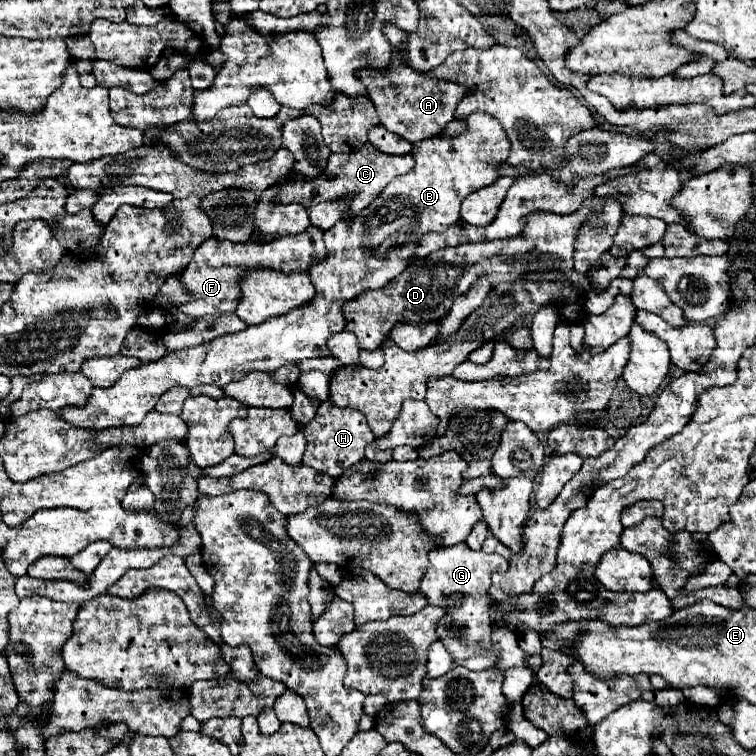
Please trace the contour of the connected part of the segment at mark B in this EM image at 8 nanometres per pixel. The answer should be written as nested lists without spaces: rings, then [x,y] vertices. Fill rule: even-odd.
[[[481,112],[471,114],[467,118],[467,126],[469,126],[469,130],[461,136],[455,136],[455,138],[433,136],[433,138],[425,138],[421,142],[415,142],[413,144],[415,168],[411,172],[395,178],[379,194],[379,198],[375,198],[375,200],[381,200],[379,206],[373,202],[369,208],[363,210],[363,214],[359,214],[351,220],[343,218],[333,228],[325,230],[323,240],[325,240],[329,252],[327,252],[327,258],[323,258],[323,262],[317,262],[309,270],[311,282],[315,287],[315,298],[311,298],[309,304],[303,304],[303,306],[287,312],[285,316],[269,318],[259,326],[247,326],[247,330],[241,330],[235,334],[225,334],[223,338],[213,338],[211,342],[203,342],[203,346],[169,352],[157,362],[149,362],[149,364],[143,364],[135,370],[127,370],[113,386],[95,388],[83,406],[67,406],[67,408],[61,408],[57,414],[65,422],[69,422],[77,428],[87,428],[87,430],[105,430],[105,428],[113,428],[113,426],[133,426],[133,424],[139,424],[145,418],[145,414],[155,408],[159,396],[173,386],[187,386],[187,388],[193,388],[197,384],[225,386],[233,380],[245,378],[245,374],[249,370],[277,370],[279,366],[293,364],[293,362],[303,360],[303,358],[329,356],[331,352],[327,350],[327,338],[331,334],[335,334],[335,330],[339,332],[345,326],[343,302],[359,296],[363,290],[387,286],[387,282],[393,280],[397,274],[401,274],[409,266],[409,262],[413,260],[415,250],[417,250],[417,240],[413,240],[413,242],[401,242],[401,240],[407,240],[409,236],[419,238],[421,234],[427,234],[427,232],[445,232],[449,226],[459,222],[459,206],[461,206],[463,198],[469,196],[471,192],[483,188],[483,186],[489,186],[491,182],[495,182],[499,178],[499,174],[495,172],[495,166],[505,162],[509,156],[509,140],[507,140],[505,130],[501,128],[501,124],[493,116],[481,114]]]

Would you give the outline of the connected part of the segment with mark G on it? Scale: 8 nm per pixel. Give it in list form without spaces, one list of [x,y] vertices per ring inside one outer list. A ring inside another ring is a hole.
[[[465,542],[447,548],[435,548],[429,554],[429,568],[421,580],[419,592],[425,594],[429,604],[443,606],[447,610],[445,618],[439,620],[437,636],[443,646],[447,646],[447,652],[453,660],[467,660],[477,654],[499,654],[497,668],[503,674],[503,696],[507,698],[507,704],[513,706],[521,702],[535,678],[535,672],[527,670],[527,654],[521,650],[517,636],[505,628],[495,628],[489,618],[491,576],[495,572],[503,574],[507,568],[509,562],[501,554],[485,554],[483,550],[475,552]]]

